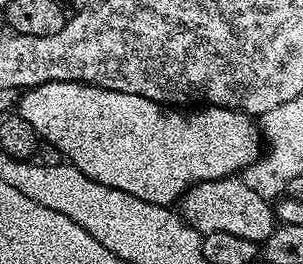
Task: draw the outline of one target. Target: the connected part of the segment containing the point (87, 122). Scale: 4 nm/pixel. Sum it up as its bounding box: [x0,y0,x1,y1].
[16,81,264,207]

